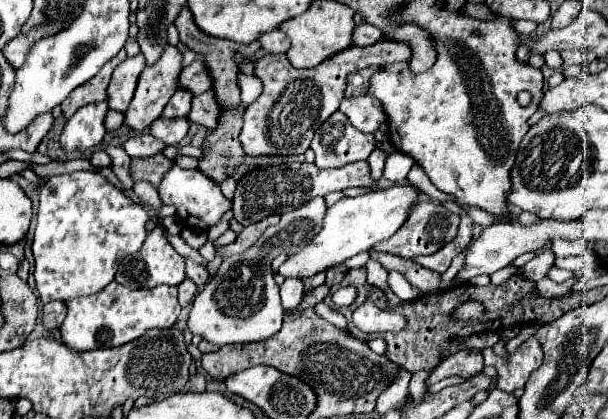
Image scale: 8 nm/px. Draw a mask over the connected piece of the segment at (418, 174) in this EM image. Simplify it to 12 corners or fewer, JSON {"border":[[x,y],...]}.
{"border":[[415,164],[408,180],[436,203],[454,201],[454,197],[438,190]]}

